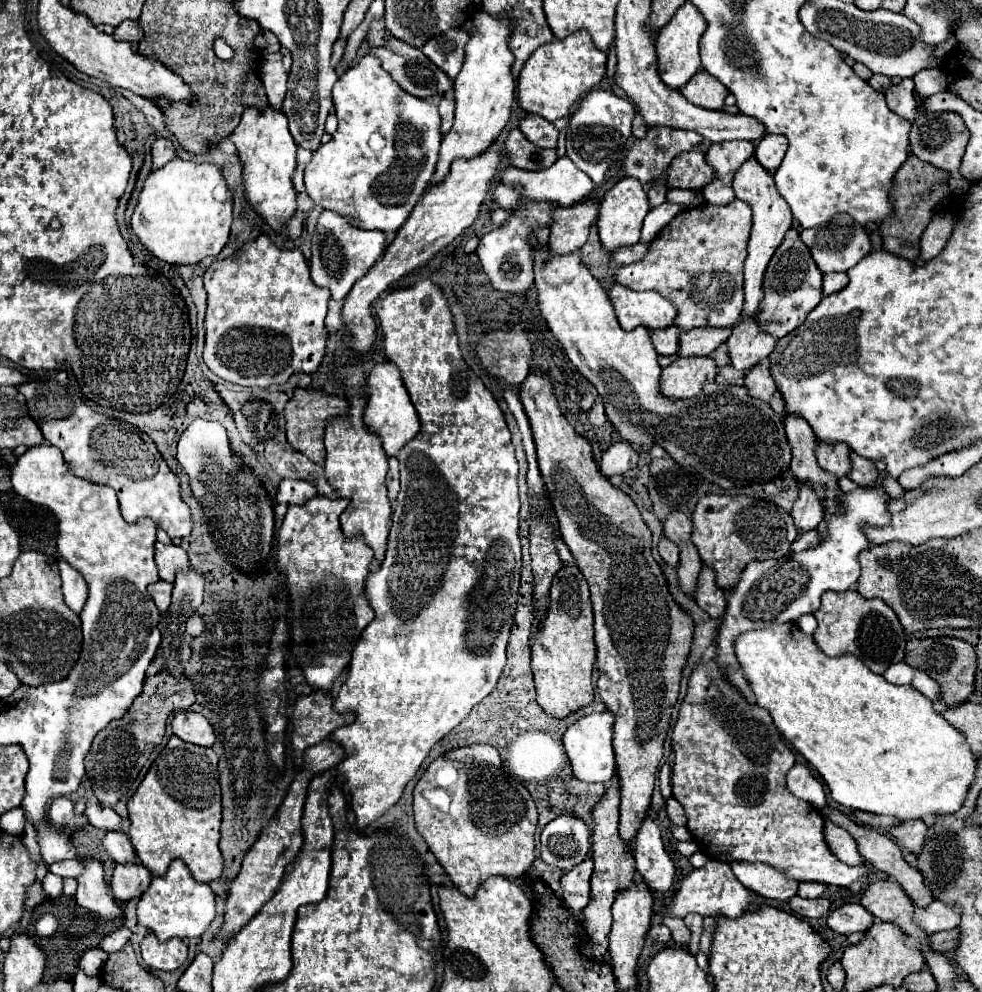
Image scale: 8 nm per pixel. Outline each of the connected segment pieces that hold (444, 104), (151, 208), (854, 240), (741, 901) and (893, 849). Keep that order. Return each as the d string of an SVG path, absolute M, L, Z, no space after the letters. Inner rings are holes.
M441 98L439 100L439 114L441 114L441 132L447 134L451 130L451 124L453 124L453 112L455 106L453 106L453 100L449 98Z
M173 158L147 176L131 218L131 228L141 244L159 260L175 266L199 264L207 256L217 256L227 244L231 208L233 194L217 166Z
M839 214L839 218L833 218L831 222L827 222L823 226L803 230L801 240L807 244L813 260L817 262L817 266L823 274L849 270L871 250L871 240L869 240L865 228L861 228L857 222L851 222L851 218L847 218L847 214Z
M709 860L703 868L693 870L683 880L679 892L671 898L671 904L667 904L663 908L663 912L653 914L651 926L661 924L663 918L667 918L667 916L671 916L671 918L685 918L691 912L697 912L701 916L729 916L729 918L737 918L745 910L755 908L755 904L757 904L755 896L747 888L743 888L743 884L739 884L739 880L735 878L735 874L731 872L727 862Z
M831 806L821 808L821 814L823 814L823 818L825 818L825 820L831 820L831 822L839 824L841 828L845 828L845 830L847 830L855 840L857 840L859 852L863 854L865 862L869 862L869 864L871 864L873 868L877 868L877 870L887 872L891 878L895 878L895 880L901 884L901 888L907 892L907 896L911 896L911 900L913 900L915 904L919 904L919 906L927 906L927 902L933 902L931 892L929 892L929 890L927 890L927 886L923 884L923 876L921 876L921 872L919 872L919 870L915 870L915 868L911 868L911 866L905 862L905 858L903 858L903 854L901 854L899 846L897 846L889 836L885 836L885 834L877 832L877 830L867 830L867 828L863 828L863 826L855 824L851 818L847 818L847 816L845 816L843 812L839 812L839 810L833 810Z

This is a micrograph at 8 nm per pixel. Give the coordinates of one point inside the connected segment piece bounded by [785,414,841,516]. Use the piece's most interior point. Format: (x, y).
(802, 440)

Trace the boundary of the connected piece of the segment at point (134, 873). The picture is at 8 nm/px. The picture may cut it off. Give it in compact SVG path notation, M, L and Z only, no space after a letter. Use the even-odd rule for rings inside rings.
M117 864L111 876L111 892L117 902L129 902L133 898L141 898L141 894L151 884L151 872L139 864Z

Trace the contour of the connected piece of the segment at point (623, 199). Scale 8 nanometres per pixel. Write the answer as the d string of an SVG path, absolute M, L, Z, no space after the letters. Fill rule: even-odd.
M621 178L615 182L603 196L601 206L599 206L599 218L597 218L597 228L599 228L599 238L601 244L607 252L617 250L619 246L633 246L639 242L641 236L641 226L643 218L649 212L649 200L645 192L645 184L641 184L637 178Z

